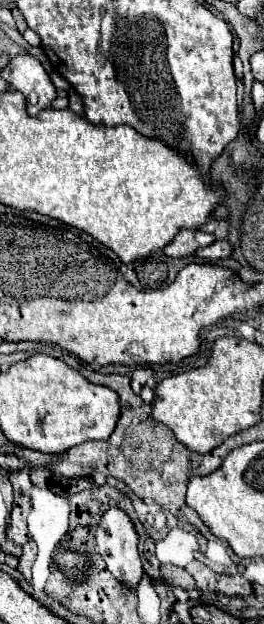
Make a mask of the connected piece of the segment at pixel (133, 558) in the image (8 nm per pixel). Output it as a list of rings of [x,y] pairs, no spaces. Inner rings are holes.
[[[110,508],[102,514],[96,528],[96,552],[106,562],[106,568],[128,588],[136,588],[144,576],[138,556],[138,534],[130,516],[120,508]]]

